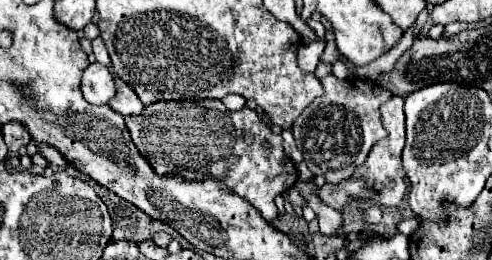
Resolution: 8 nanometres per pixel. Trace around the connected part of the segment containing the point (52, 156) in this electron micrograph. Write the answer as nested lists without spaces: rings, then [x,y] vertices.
[[[35,141],[35,145],[37,151],[45,157],[50,165],[69,165],[68,161],[66,161],[62,154],[57,149],[54,149],[54,147],[50,147],[45,143],[38,143],[37,141]]]

